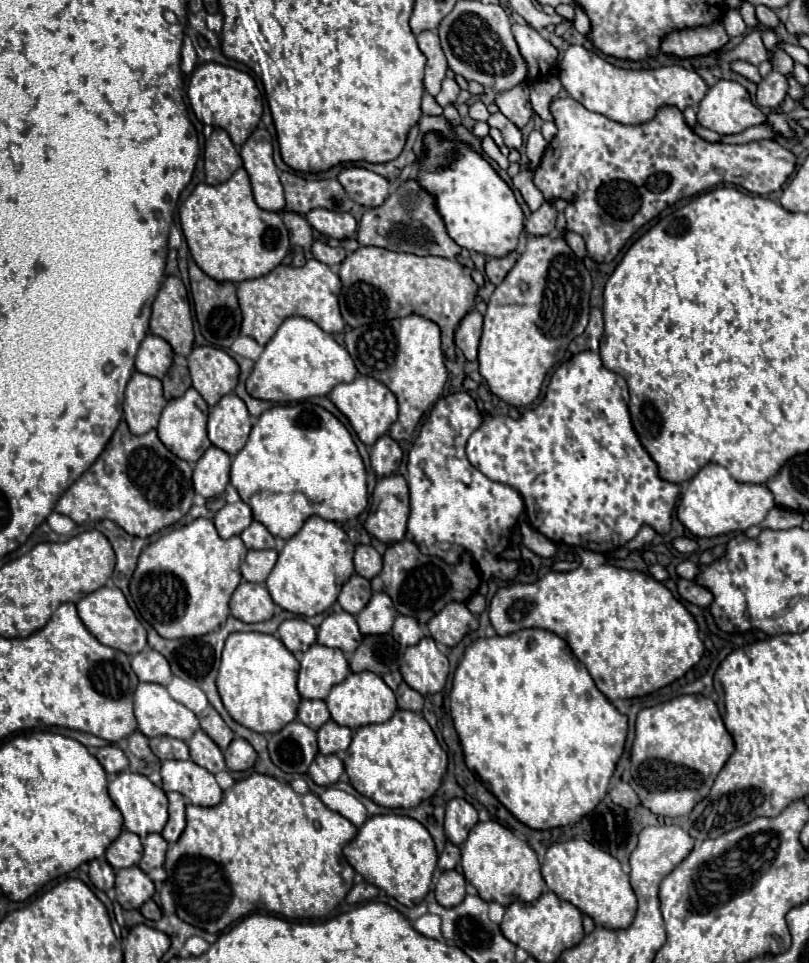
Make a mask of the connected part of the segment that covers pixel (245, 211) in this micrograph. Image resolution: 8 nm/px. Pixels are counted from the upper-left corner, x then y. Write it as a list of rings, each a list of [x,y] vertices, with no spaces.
[[[239,168],[227,182],[223,182],[219,186],[199,184],[191,192],[191,196],[183,202],[183,206],[179,210],[179,220],[181,220],[181,228],[183,228],[183,234],[189,244],[193,260],[205,274],[209,274],[211,278],[215,278],[219,282],[223,282],[223,280],[241,282],[241,280],[265,276],[275,266],[279,266],[281,260],[289,252],[289,232],[287,232],[281,216],[277,212],[261,210],[255,204],[245,168]]]

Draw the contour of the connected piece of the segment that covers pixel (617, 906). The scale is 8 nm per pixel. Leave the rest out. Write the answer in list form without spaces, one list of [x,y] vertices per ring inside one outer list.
[[[587,840],[559,842],[547,850],[541,872],[551,892],[589,914],[595,924],[603,924],[607,928],[627,928],[631,924],[637,908],[635,892],[619,860],[609,852],[595,848]]]

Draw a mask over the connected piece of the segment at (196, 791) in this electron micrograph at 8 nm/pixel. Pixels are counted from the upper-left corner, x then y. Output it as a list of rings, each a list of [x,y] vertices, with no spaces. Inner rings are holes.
[[[165,760],[161,764],[161,778],[165,792],[179,792],[197,806],[217,806],[223,798],[223,790],[215,782],[215,776],[193,760]]]

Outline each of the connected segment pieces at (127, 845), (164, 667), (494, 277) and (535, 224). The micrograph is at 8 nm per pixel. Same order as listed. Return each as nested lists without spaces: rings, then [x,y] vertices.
[[[123,830],[123,832],[113,840],[113,844],[107,848],[107,854],[105,854],[107,862],[109,862],[115,870],[119,870],[119,868],[129,868],[129,866],[139,864],[141,856],[143,856],[143,844],[141,844],[139,836],[133,834],[133,832],[127,832],[127,830]]]
[[[145,650],[145,652],[135,654],[131,658],[131,666],[139,682],[157,682],[157,684],[167,686],[173,678],[169,662],[155,650]]]
[[[511,252],[511,254],[503,256],[503,258],[487,258],[485,274],[497,286],[497,284],[503,282],[503,278],[507,276],[507,272],[513,268],[515,262],[517,262],[517,252]]]
[[[545,200],[541,204],[541,208],[529,216],[529,222],[527,222],[529,236],[549,236],[549,234],[555,234],[555,218],[557,218],[557,210],[555,210],[553,202]]]

